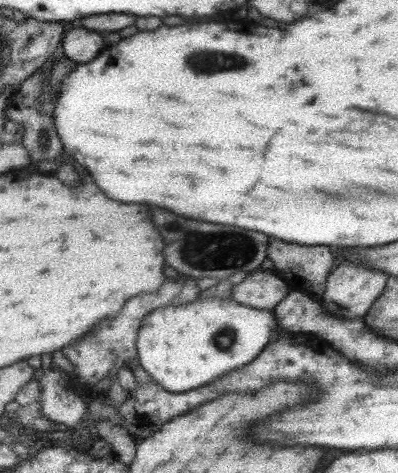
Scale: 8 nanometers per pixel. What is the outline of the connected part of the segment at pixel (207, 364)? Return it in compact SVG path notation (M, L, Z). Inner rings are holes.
M202 300L202 302L189 302L178 306L163 306L153 310L147 315L139 328L139 342L137 343L139 359L137 365L150 376L152 381L159 384L168 392L180 394L191 391L200 386L210 384L212 380L220 378L224 372L230 372L254 360L263 352L262 346L269 342L272 328L276 326L274 313L268 309L250 308L248 305L238 304L230 300Z

